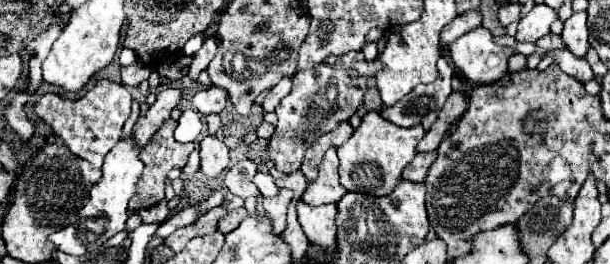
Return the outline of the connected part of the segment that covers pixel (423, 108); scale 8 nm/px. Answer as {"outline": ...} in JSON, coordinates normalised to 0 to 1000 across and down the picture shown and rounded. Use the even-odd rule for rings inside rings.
{"outline":[[[731,208],[721,216],[718,261],[721,261],[721,292],[711,314],[685,322],[682,337],[675,337],[675,352],[659,367],[646,405],[626,413],[623,436],[656,481],[692,473],[695,496],[702,496],[705,473],[715,458],[718,428],[725,420],[734,360],[741,352],[738,299],[744,254],[738,246]]]}

